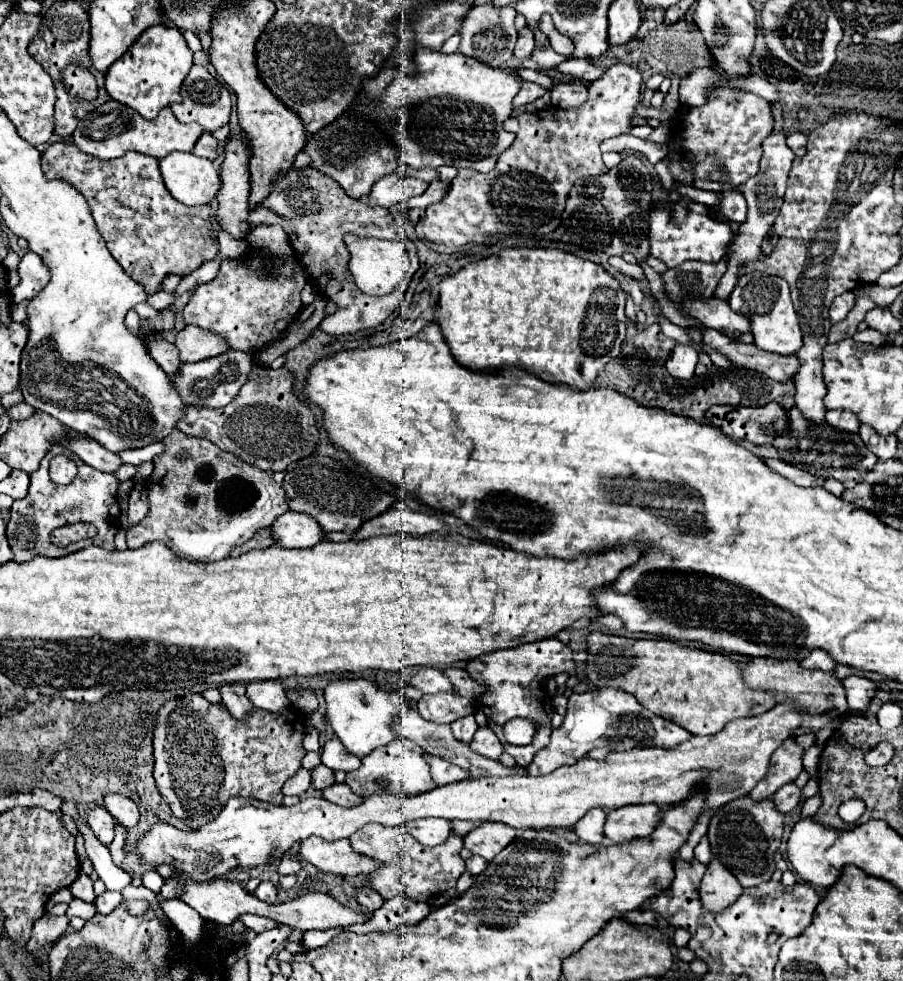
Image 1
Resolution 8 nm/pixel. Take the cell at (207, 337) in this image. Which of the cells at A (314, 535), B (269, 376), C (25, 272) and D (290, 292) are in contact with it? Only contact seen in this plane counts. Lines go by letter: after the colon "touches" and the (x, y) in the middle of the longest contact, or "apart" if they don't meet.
A: apart
B: apart
C: apart
D: touches (212, 331)

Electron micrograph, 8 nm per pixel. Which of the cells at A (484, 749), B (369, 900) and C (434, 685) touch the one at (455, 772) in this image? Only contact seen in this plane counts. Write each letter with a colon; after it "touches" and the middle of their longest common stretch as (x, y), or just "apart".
A: apart
B: apart
C: apart

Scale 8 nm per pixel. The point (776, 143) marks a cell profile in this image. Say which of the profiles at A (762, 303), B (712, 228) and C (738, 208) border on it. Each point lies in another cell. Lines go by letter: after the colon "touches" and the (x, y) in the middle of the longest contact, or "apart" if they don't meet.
A: touches (732, 288)
B: touches (729, 243)
C: touches (747, 208)

